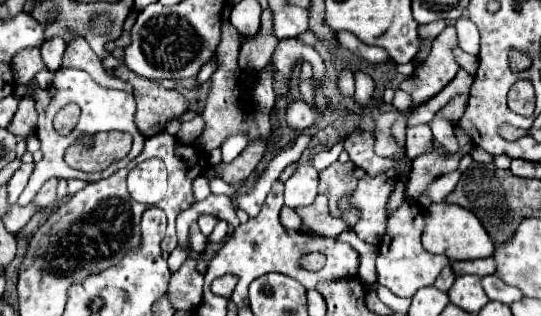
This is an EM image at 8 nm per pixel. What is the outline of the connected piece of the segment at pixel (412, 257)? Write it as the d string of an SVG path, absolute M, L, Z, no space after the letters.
M404 196L404 202L388 216L386 232L378 246L378 258L376 258L378 284L386 286L400 298L412 298L420 288L432 286L442 268L448 264L446 256L432 256L422 248L420 244L422 228L424 228L424 210L414 200Z

